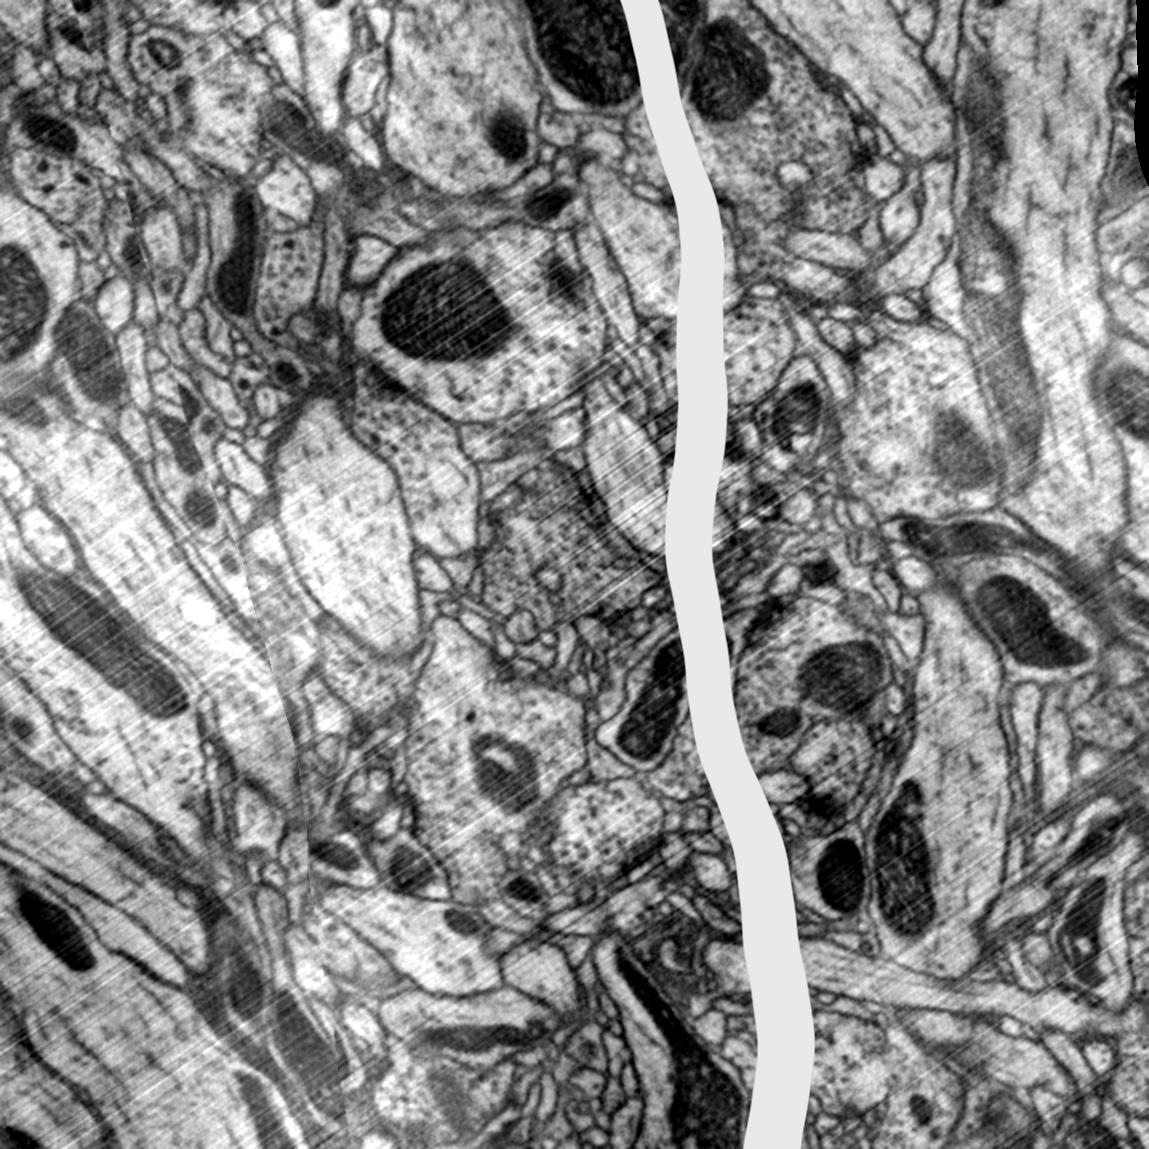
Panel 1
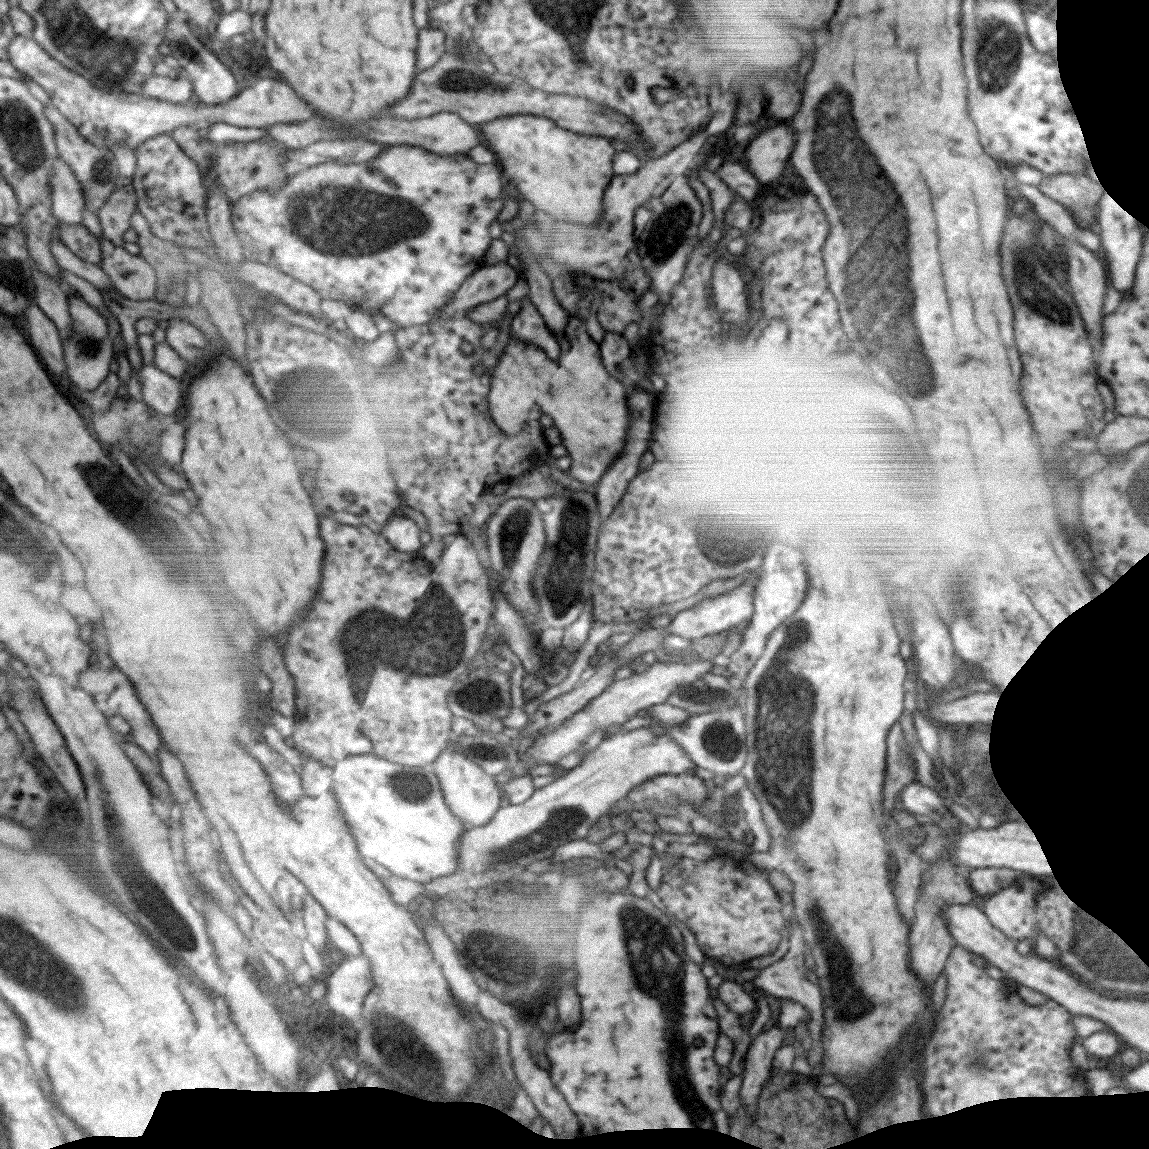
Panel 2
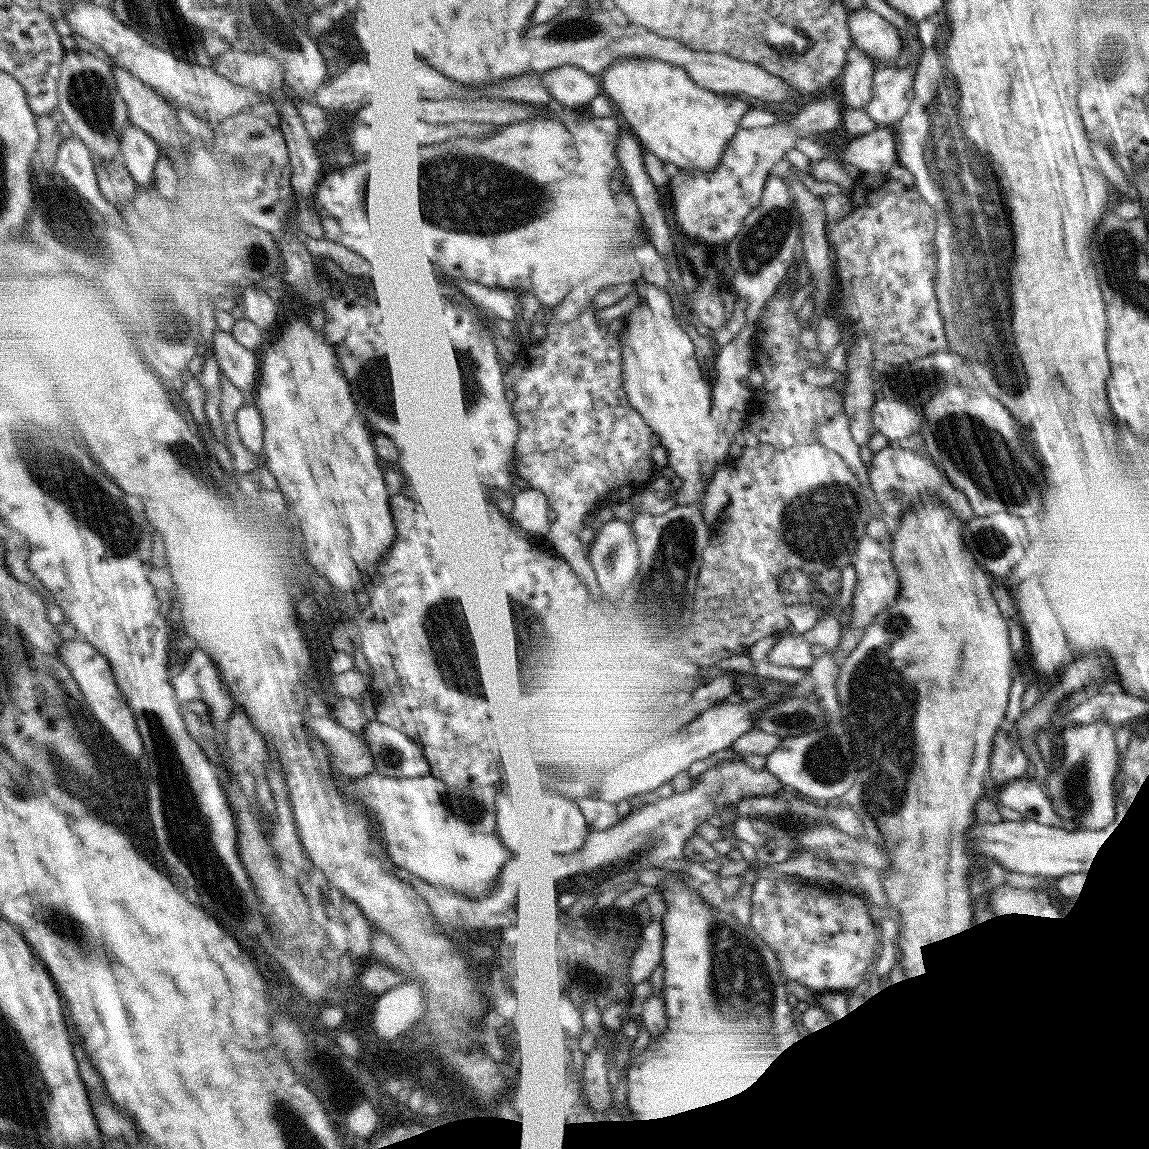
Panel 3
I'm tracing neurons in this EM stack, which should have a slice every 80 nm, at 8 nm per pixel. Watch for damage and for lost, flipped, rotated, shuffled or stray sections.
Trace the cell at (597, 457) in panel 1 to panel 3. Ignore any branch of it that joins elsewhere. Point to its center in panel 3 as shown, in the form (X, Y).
(661, 380)

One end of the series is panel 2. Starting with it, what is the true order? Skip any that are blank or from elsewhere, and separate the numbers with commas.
2, 3, 1

